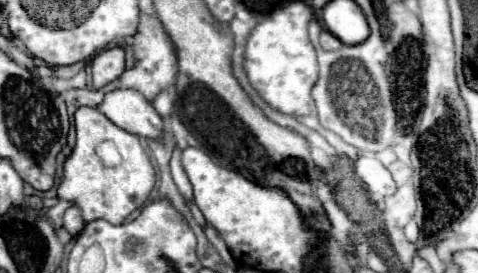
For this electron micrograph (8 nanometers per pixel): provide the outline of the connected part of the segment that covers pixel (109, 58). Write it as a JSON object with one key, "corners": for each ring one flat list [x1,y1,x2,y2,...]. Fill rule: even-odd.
{"corners":[[110,48,100,52,92,62,92,74,94,74,94,88,100,90,100,86,106,86,108,82,114,82,120,78,126,66,126,52,124,48]]}

